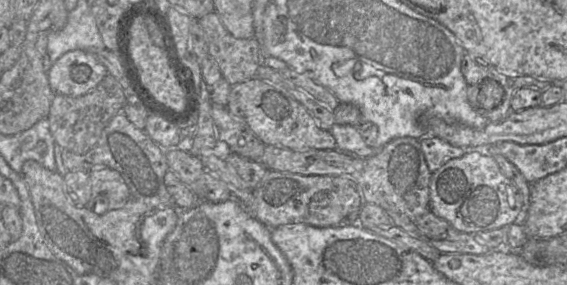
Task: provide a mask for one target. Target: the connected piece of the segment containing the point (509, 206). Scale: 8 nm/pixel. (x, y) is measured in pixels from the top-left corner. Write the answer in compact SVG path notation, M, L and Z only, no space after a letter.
M475 150L451 159L431 175L430 211L446 220L454 229L476 234L520 222L524 214L523 196L500 170L494 156Z

